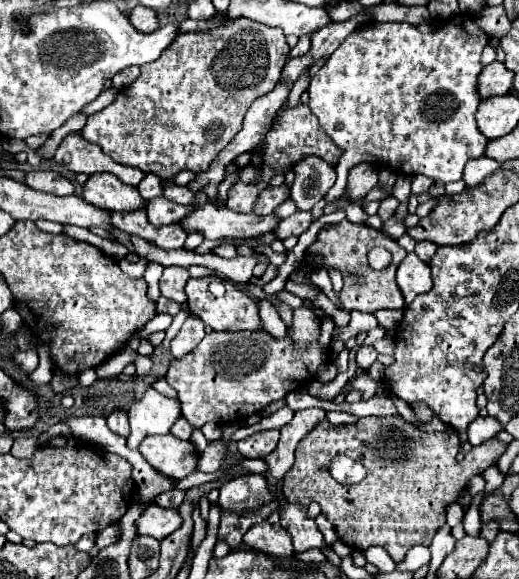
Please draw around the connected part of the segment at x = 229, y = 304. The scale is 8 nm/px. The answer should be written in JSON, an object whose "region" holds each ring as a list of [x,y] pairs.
{"region":[[[190,277],[186,283],[186,295],[188,295],[188,309],[190,315],[204,321],[204,325],[212,327],[214,331],[240,331],[240,329],[262,329],[256,301],[238,289],[232,281],[220,279],[220,277]]]}

